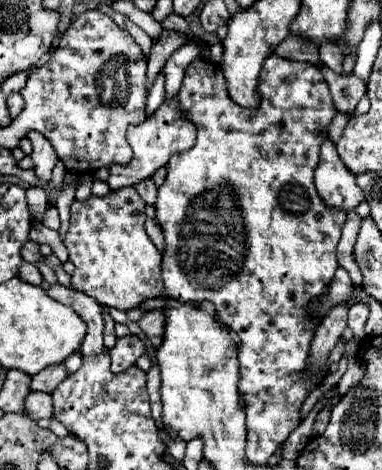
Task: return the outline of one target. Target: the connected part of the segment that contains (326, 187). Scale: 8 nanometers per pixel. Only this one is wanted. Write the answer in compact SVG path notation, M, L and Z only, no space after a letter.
M325 140L321 146L321 160L315 170L315 188L325 206L343 212L355 210L357 204L365 200L365 194L355 182L355 174L345 168L331 140Z

